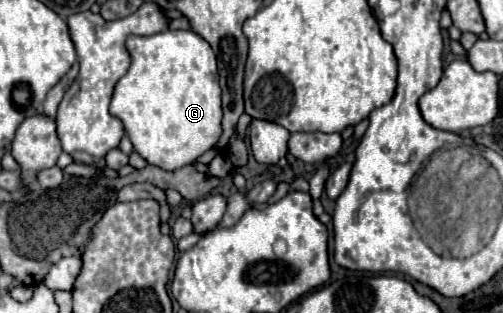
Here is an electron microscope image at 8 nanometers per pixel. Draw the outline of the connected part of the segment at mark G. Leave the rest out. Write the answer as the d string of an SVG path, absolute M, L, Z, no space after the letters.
M165 31L149 37L129 37L127 49L131 53L131 67L115 85L109 113L123 121L133 149L147 163L161 169L181 169L183 165L193 165L205 151L215 147L215 141L223 135L221 87L217 57L211 45L193 31Z

